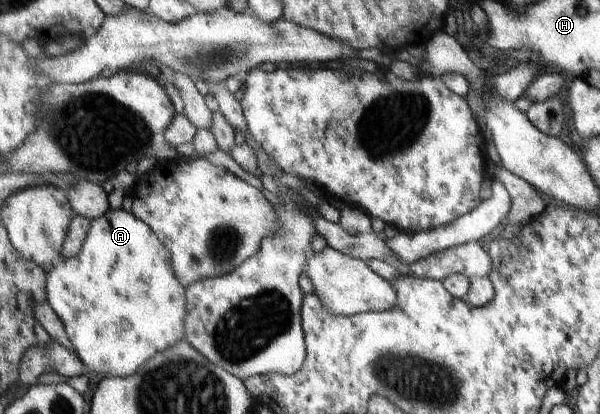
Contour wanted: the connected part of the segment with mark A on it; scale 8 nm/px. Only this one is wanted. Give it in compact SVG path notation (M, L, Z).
M110 207L103 216L91 220L89 232L87 232L83 246L81 246L81 250L79 250L77 256L60 258L53 265L45 269L46 302L61 320L69 342L73 346L73 351L87 368L88 373L93 371L97 372L97 374L107 374L107 376L131 376L131 374L138 372L139 368L147 360L155 356L155 354L171 348L177 340L184 339L183 316L185 316L185 288L175 278L175 272L173 272L170 261L171 256L169 256L167 248L163 248L163 244L159 242L155 234L151 231L151 228L145 222L138 220L131 212L127 212L123 208L121 210L112 210Z

